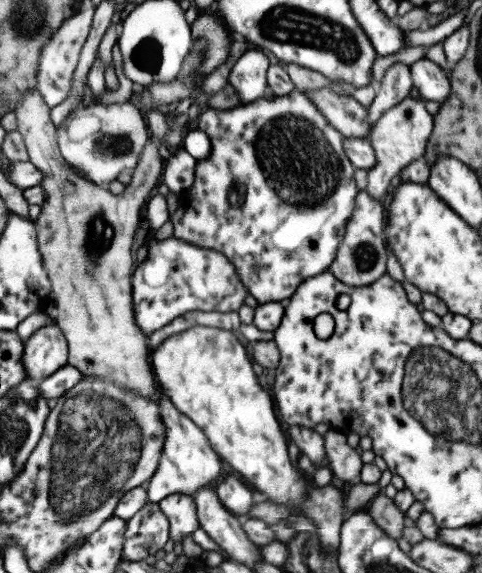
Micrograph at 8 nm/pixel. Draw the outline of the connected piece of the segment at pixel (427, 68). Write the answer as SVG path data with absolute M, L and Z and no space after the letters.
M421 58L410 65L413 87L419 91L424 101L444 102L452 87L446 71L439 64Z

